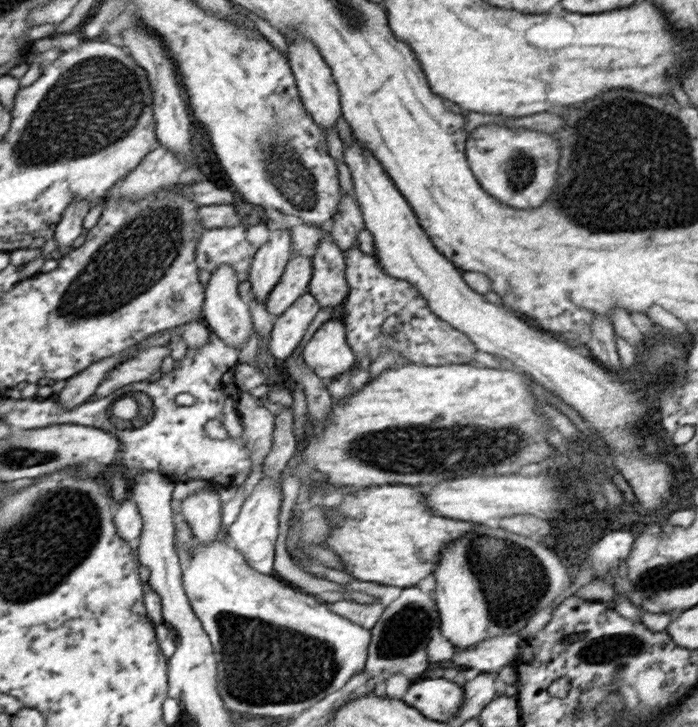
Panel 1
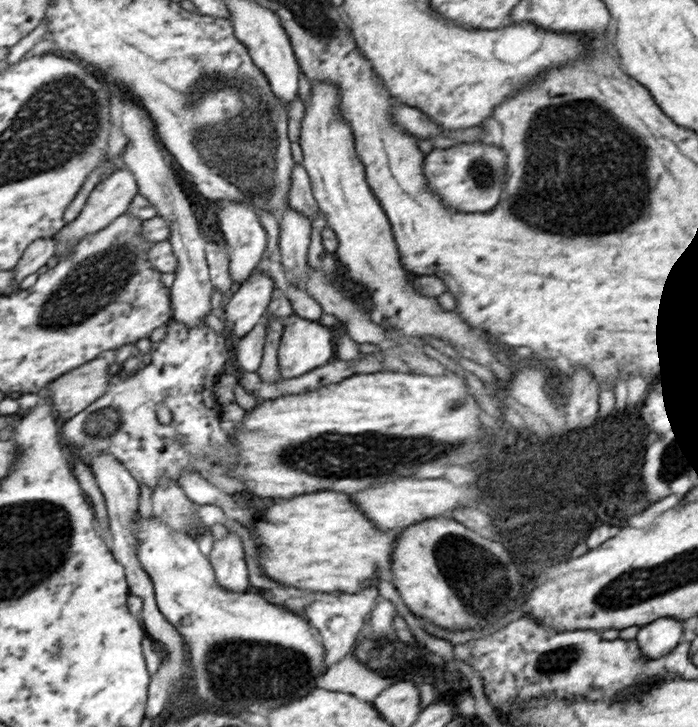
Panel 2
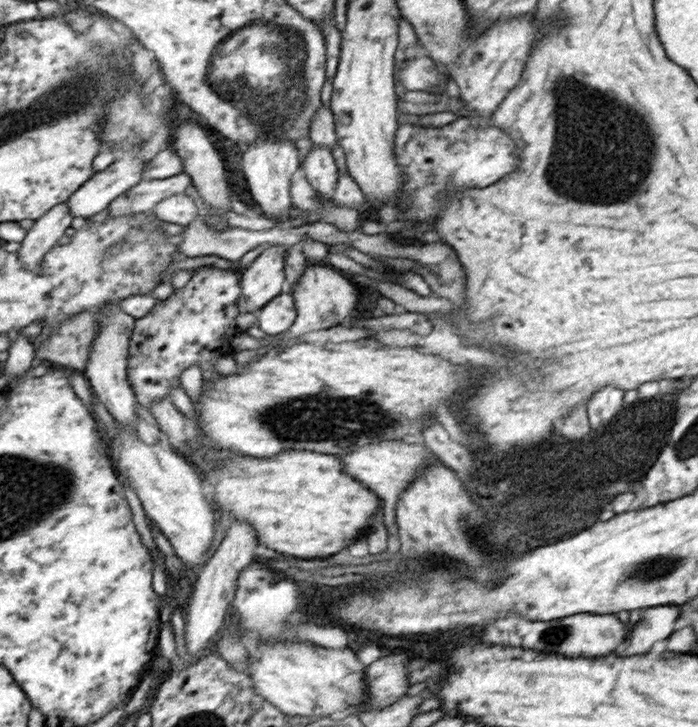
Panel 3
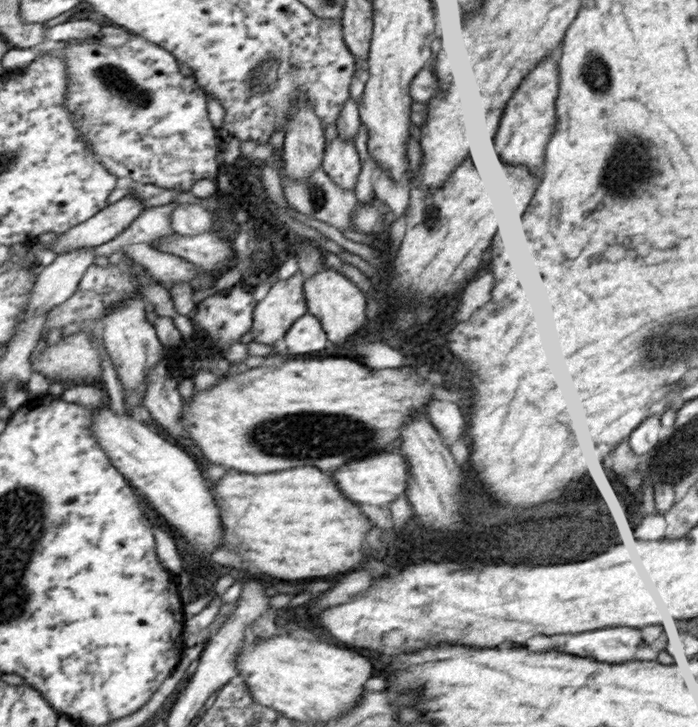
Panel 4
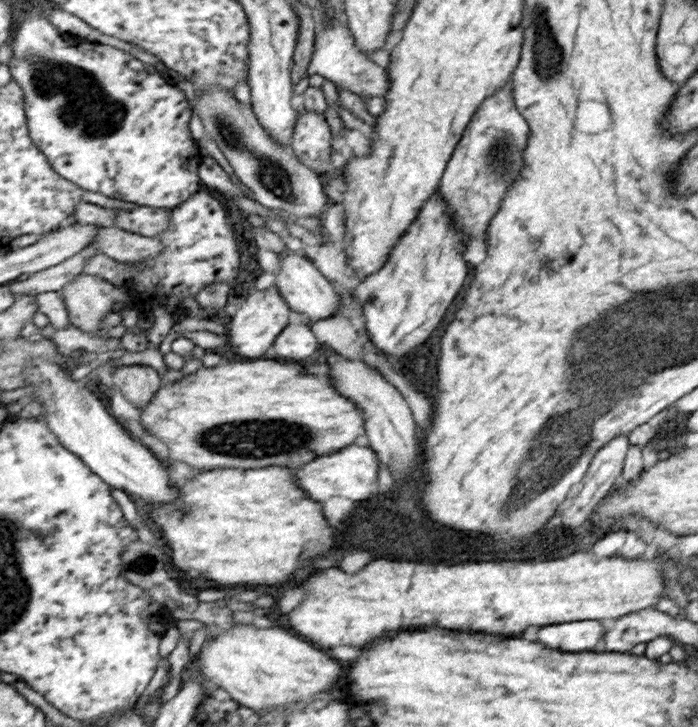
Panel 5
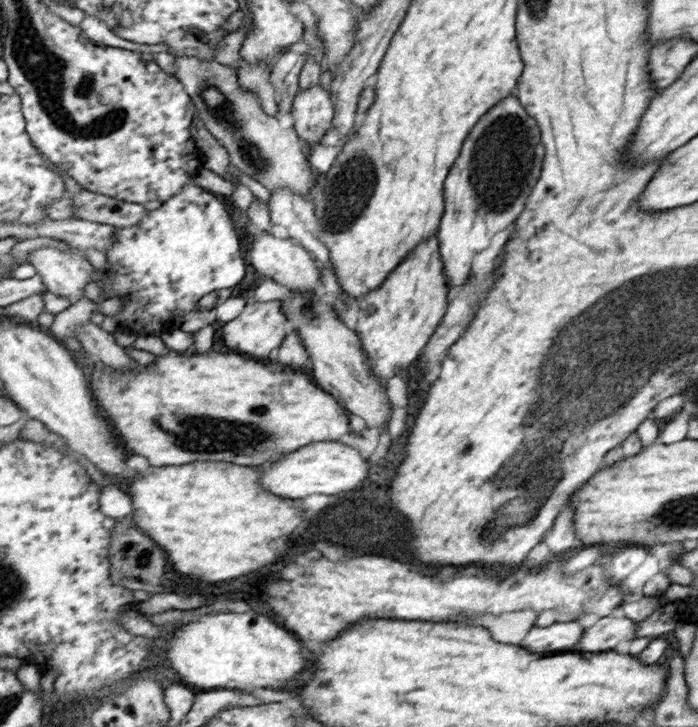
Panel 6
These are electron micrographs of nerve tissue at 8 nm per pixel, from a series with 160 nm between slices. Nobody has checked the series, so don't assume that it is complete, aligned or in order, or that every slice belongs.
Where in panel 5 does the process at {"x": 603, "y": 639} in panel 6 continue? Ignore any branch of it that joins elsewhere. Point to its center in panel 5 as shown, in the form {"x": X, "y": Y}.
{"x": 645, "y": 625}

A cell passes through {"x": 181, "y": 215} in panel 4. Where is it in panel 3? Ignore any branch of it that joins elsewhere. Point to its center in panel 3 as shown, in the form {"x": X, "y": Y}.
{"x": 181, "y": 209}

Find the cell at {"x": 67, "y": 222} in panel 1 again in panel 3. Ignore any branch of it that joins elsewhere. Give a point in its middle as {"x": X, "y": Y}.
{"x": 43, "y": 238}

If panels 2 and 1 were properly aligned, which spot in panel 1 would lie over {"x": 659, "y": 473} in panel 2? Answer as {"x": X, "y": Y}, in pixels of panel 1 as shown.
{"x": 687, "y": 468}

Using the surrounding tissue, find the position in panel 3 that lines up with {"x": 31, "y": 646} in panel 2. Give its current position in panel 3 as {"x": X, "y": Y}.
{"x": 41, "y": 597}

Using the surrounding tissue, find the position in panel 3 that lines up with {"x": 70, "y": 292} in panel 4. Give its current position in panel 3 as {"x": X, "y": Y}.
{"x": 42, "y": 271}

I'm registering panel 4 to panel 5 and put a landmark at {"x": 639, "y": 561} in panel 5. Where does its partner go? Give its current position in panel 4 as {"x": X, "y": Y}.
{"x": 666, "y": 560}

